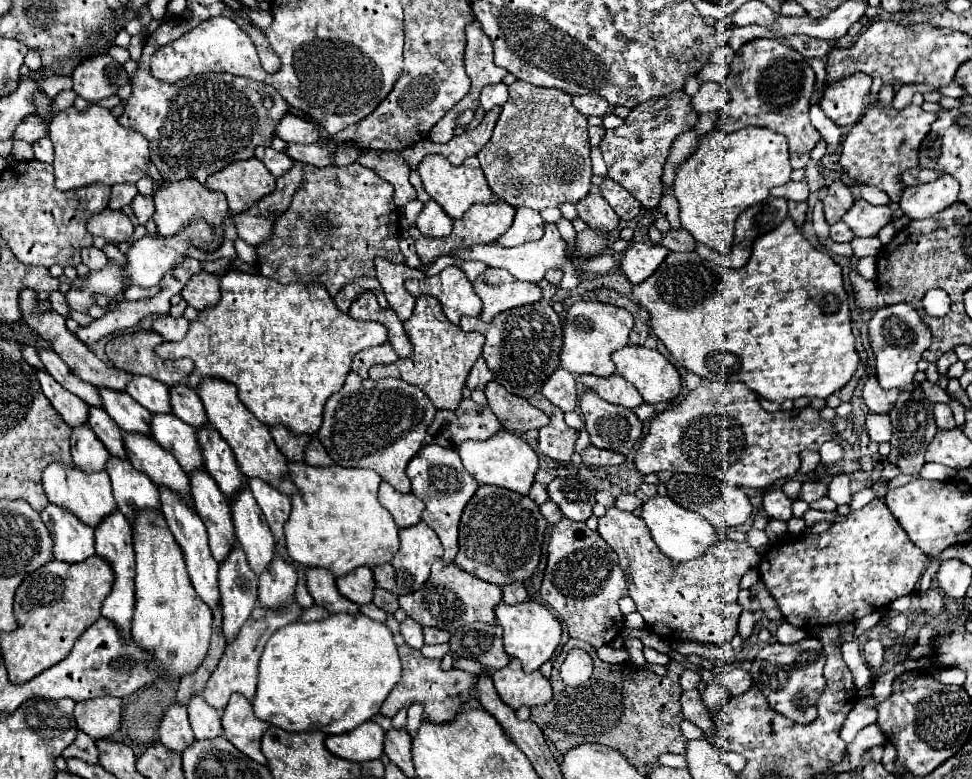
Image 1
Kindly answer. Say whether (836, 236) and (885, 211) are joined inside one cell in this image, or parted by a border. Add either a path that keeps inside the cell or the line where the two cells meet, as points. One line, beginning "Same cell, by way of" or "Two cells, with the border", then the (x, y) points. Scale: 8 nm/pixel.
Two cells, with the border (842, 220), (843, 222), (845, 222), (845, 224), (847, 224), (847, 226), (849, 226), (849, 228), (851, 228), (854, 237)

